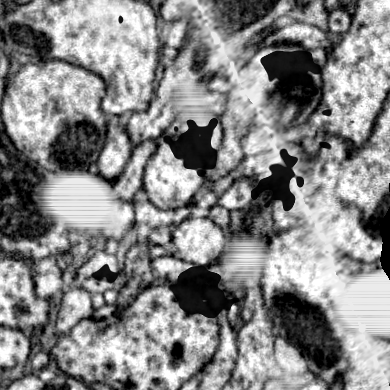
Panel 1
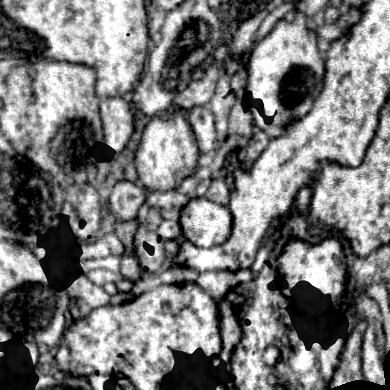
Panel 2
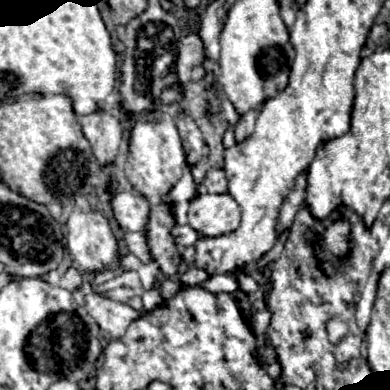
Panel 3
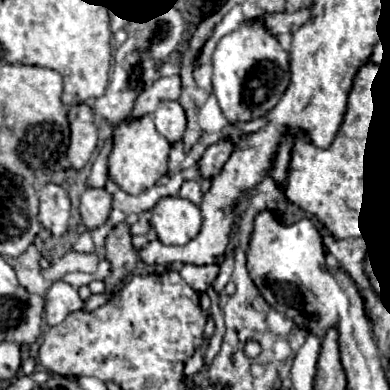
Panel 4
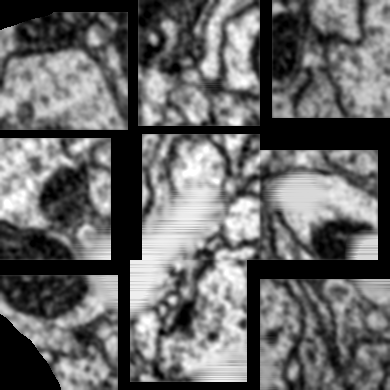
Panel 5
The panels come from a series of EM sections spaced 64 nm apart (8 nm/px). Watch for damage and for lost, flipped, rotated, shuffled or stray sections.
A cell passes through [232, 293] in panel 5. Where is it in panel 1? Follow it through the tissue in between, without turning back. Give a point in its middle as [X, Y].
[147, 351]

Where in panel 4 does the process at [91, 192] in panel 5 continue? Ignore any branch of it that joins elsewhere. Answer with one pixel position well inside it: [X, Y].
[83, 127]

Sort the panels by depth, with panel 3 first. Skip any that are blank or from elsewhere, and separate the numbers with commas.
3, 2, 4, 1, 5

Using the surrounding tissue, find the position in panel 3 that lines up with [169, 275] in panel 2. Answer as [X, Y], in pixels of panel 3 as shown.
[188, 279]

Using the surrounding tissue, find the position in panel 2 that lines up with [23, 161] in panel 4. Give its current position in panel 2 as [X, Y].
[53, 157]

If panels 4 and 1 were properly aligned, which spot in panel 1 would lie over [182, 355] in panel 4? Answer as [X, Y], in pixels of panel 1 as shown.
[189, 372]

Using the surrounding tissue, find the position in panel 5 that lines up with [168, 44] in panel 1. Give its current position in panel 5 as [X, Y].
[112, 66]

